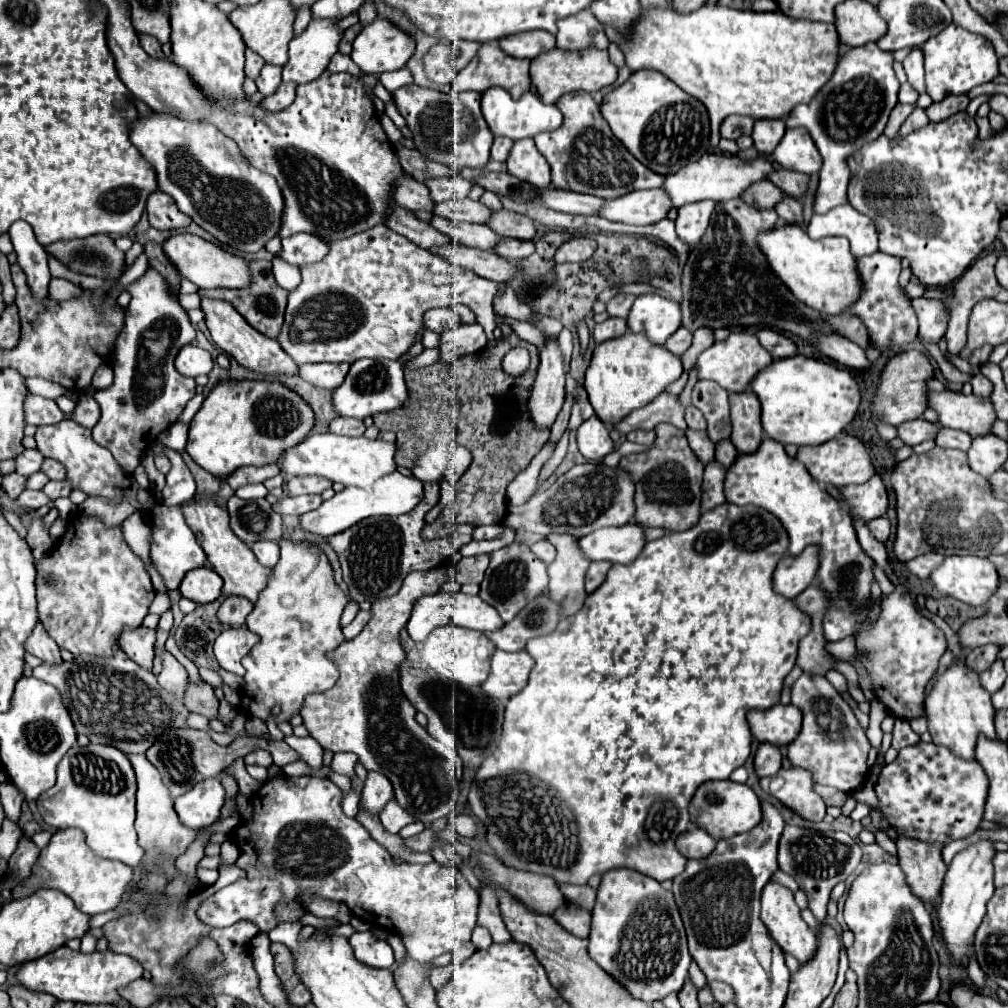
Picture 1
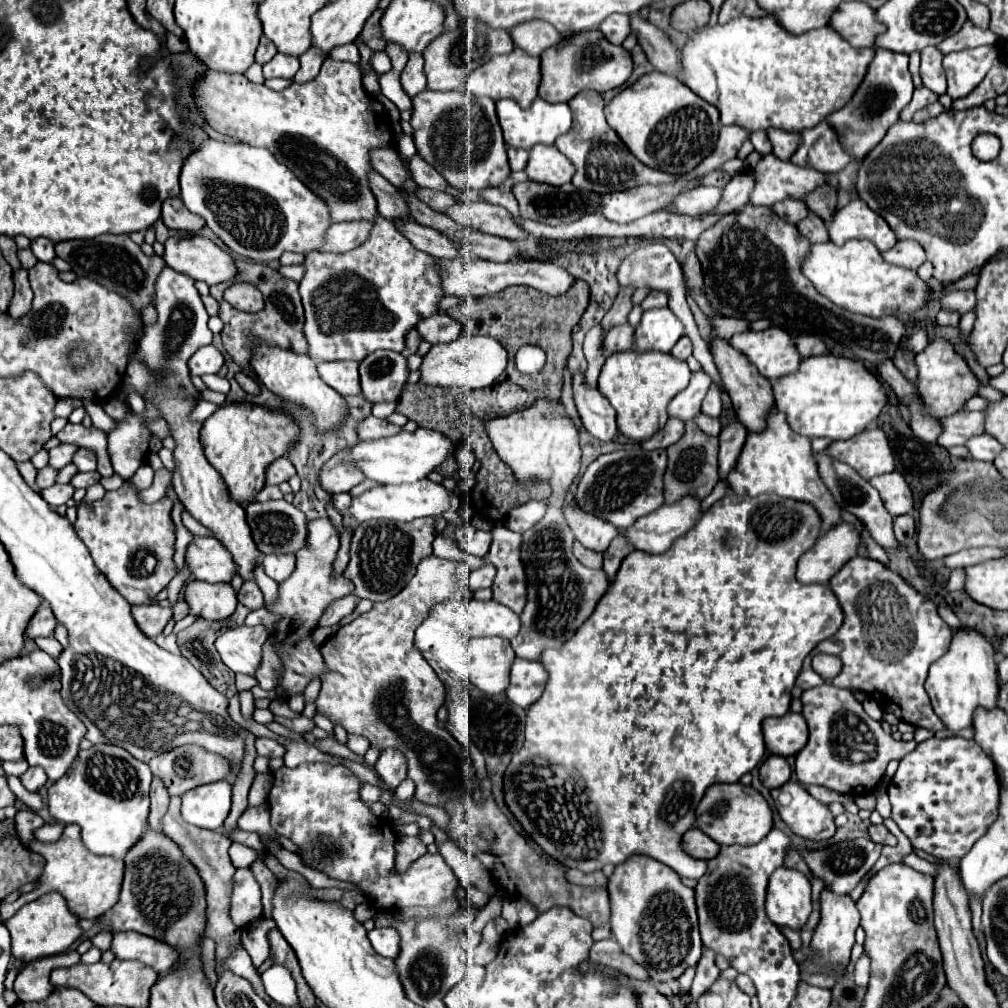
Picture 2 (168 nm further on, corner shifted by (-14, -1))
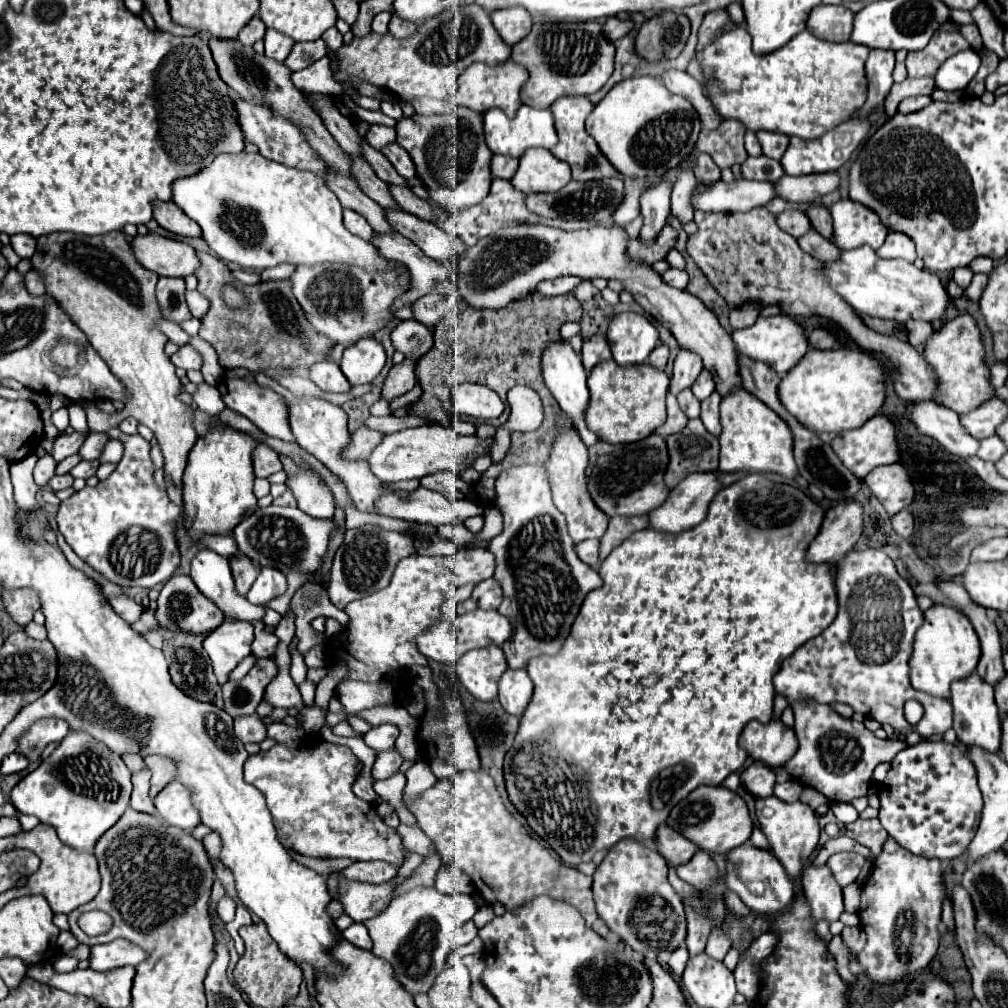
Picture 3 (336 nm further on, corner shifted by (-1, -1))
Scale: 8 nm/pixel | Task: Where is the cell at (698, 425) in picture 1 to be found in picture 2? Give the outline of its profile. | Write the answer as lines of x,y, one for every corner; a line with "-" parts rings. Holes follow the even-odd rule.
713,383
701,403
701,411
711,415
711,417
719,417
721,415
721,409
723,409
723,403
721,403
721,389

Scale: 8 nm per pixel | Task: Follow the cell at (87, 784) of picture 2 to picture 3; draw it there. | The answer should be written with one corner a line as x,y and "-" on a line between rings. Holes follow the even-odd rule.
70,731
60,747
12,789
12,803
20,813
34,815
40,823
54,825
60,841
68,847
94,851
98,839
128,809
130,793
130,771
122,757
114,755
104,743
90,735

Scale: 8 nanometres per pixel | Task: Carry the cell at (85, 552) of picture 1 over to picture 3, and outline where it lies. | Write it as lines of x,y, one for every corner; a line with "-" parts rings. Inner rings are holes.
112,427
110,431
106,431
106,435
108,435
110,439
120,439
122,445
124,445
124,455
122,455
116,471
114,471
106,481
100,481
96,487
84,487
82,491
74,493
70,499
62,501
62,505
60,505
58,513
56,513
56,525
58,525
60,533
64,535
66,543
72,547
72,551
74,551
80,559
84,559
84,561
86,561
98,575
102,575
106,581
112,581
112,583
116,583
116,585
120,585
120,587
136,587
136,585
138,585
138,587
152,589
152,587
156,587
158,583
170,579
170,577
174,575
176,567
180,565
180,553
178,553
178,545
176,545
176,537
174,537
174,525
176,525
176,521
178,521
178,517
180,517
180,507
176,507
176,505
168,499
168,495
154,485
154,481
152,481
152,473
154,473
154,471
152,471
152,461
150,461
150,455
148,455
148,453
150,453
150,443
148,443
146,439
142,439
140,435
126,435
126,433
122,433
118,427

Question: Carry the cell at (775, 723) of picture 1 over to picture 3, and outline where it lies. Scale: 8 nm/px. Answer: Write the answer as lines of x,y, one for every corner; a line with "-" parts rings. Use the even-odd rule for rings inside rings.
772,719
770,723
750,721
740,735
740,745
752,759
762,761
772,769
782,767
798,749
794,729
780,719

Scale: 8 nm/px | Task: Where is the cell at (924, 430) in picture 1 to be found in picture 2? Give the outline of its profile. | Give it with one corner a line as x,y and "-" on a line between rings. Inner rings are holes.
961,411
941,419
943,433
939,435
937,443
947,449
953,445
965,445
971,435
985,433
983,419
985,419
985,411

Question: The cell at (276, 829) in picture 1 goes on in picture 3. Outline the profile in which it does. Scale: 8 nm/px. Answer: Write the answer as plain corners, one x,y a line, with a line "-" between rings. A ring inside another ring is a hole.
306,739
298,749
288,749
284,745
274,745
268,751
250,755
244,765
246,783
254,785
264,797
272,813
274,827
278,831
278,841
300,855
306,857
348,857
354,861
382,859
390,863
404,863
404,845
396,829
386,827
382,817
378,817
376,807
368,801
358,799
352,793
352,783
356,781
356,757
344,745
334,745
322,739

